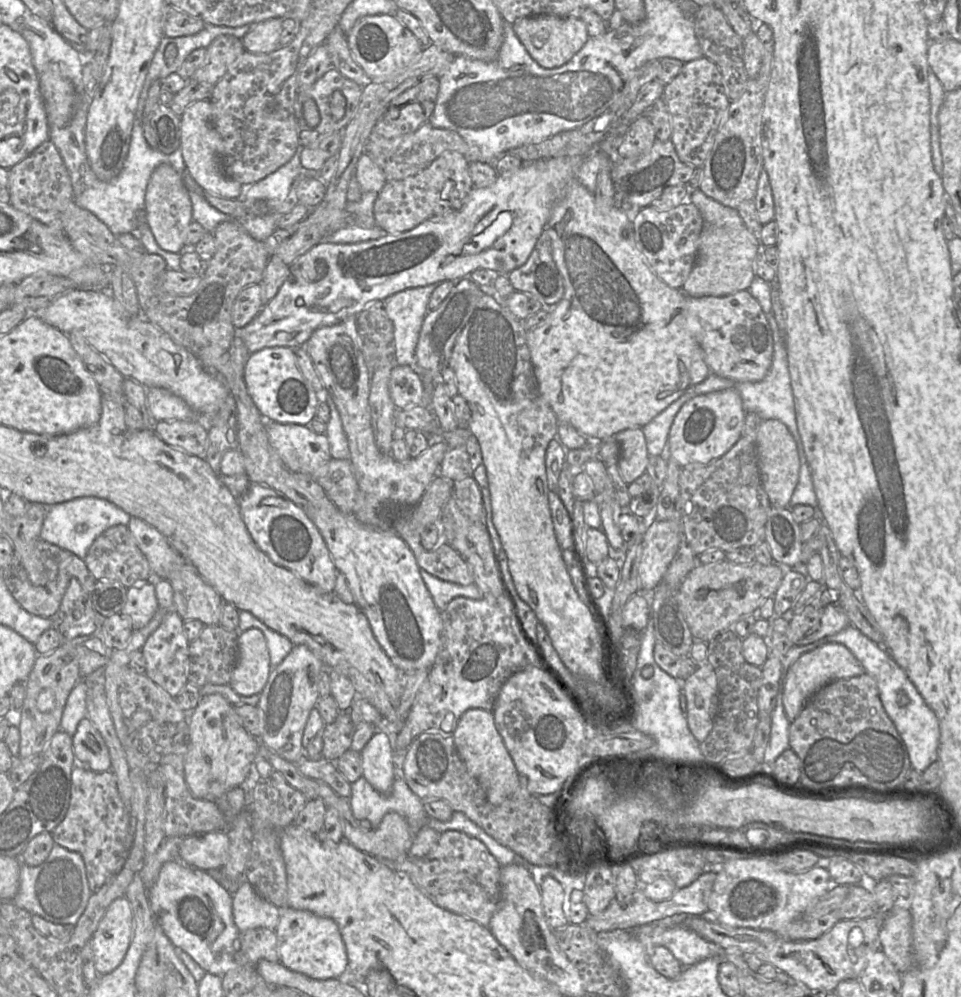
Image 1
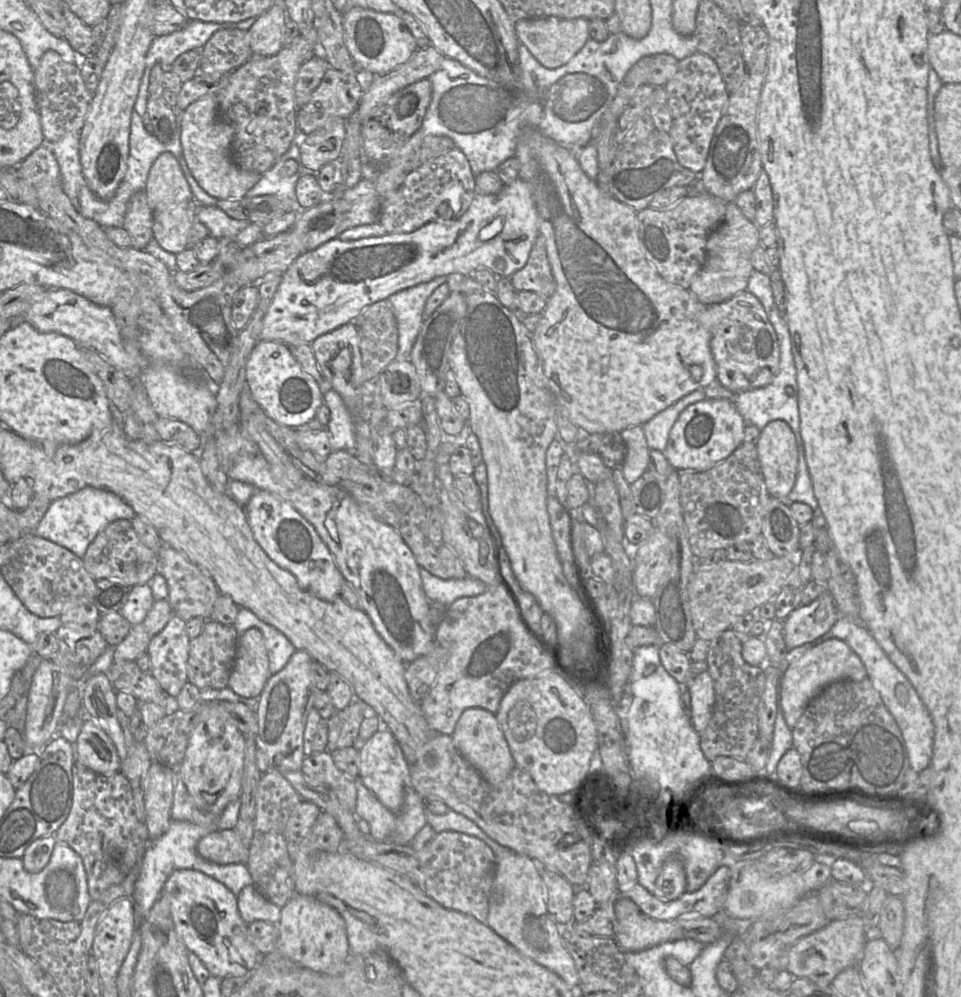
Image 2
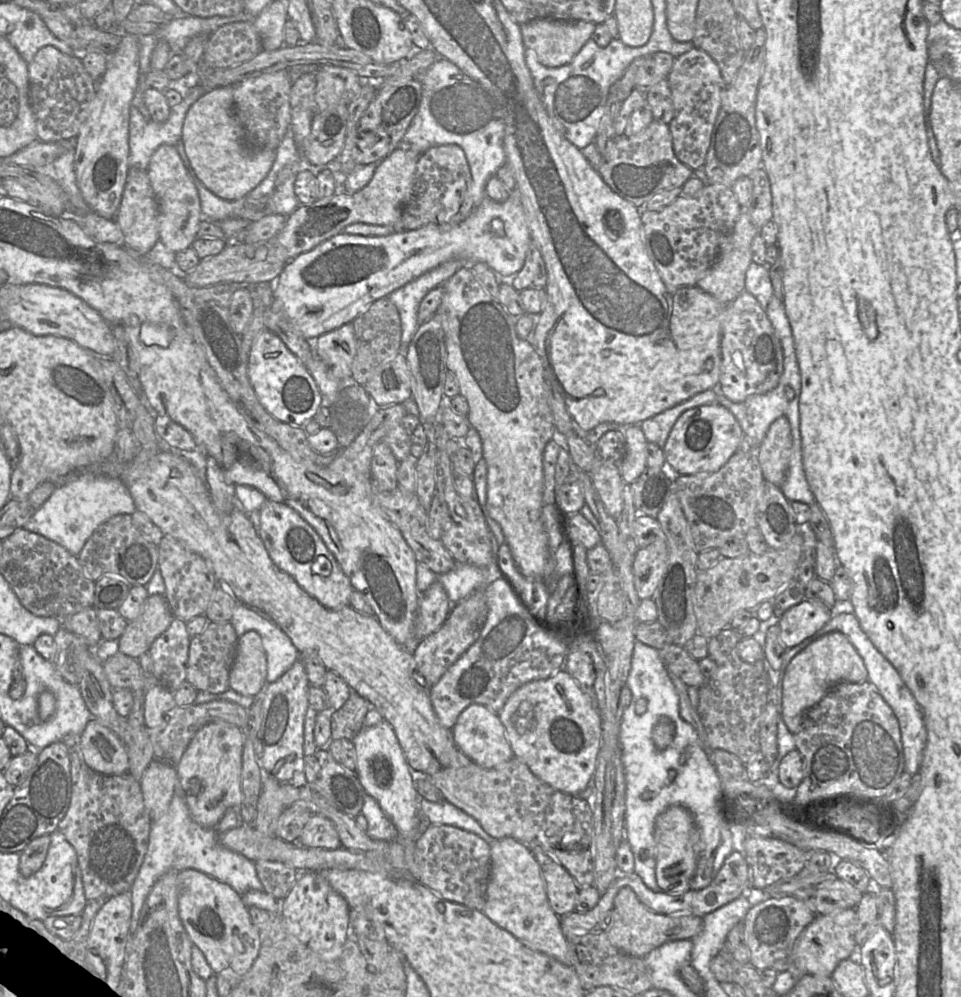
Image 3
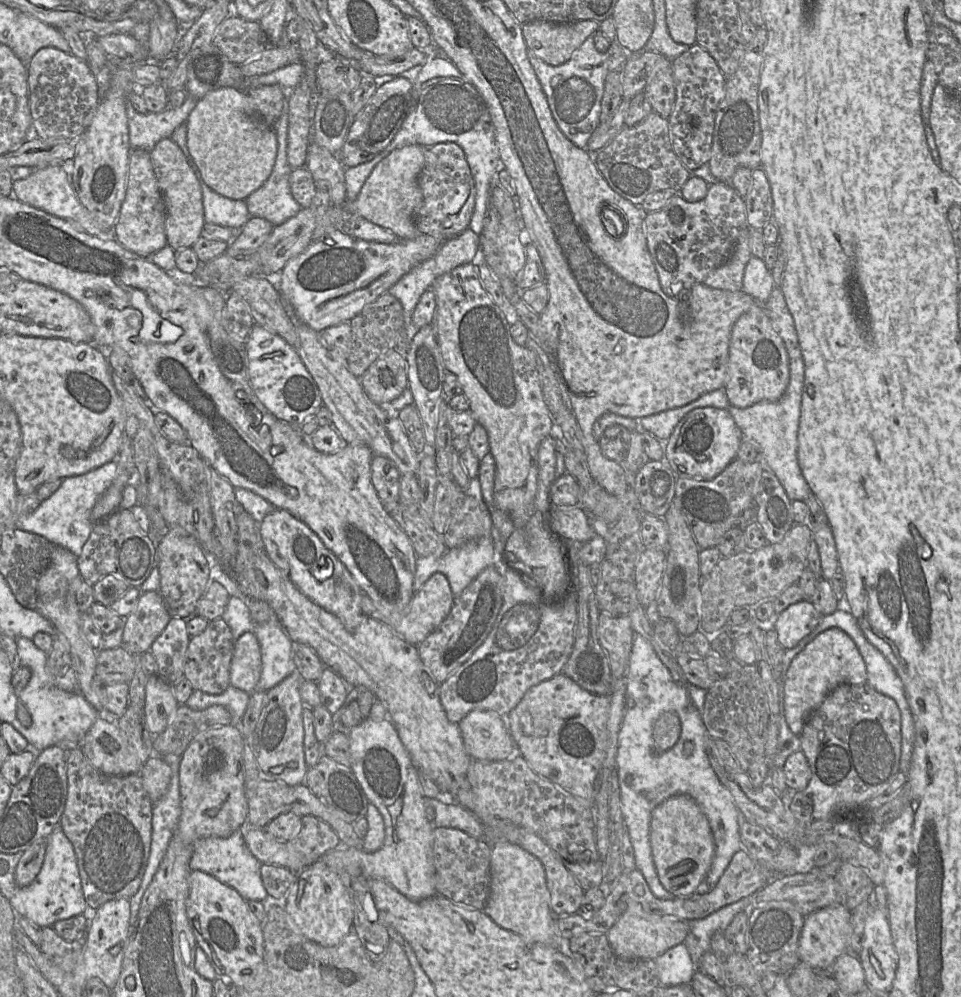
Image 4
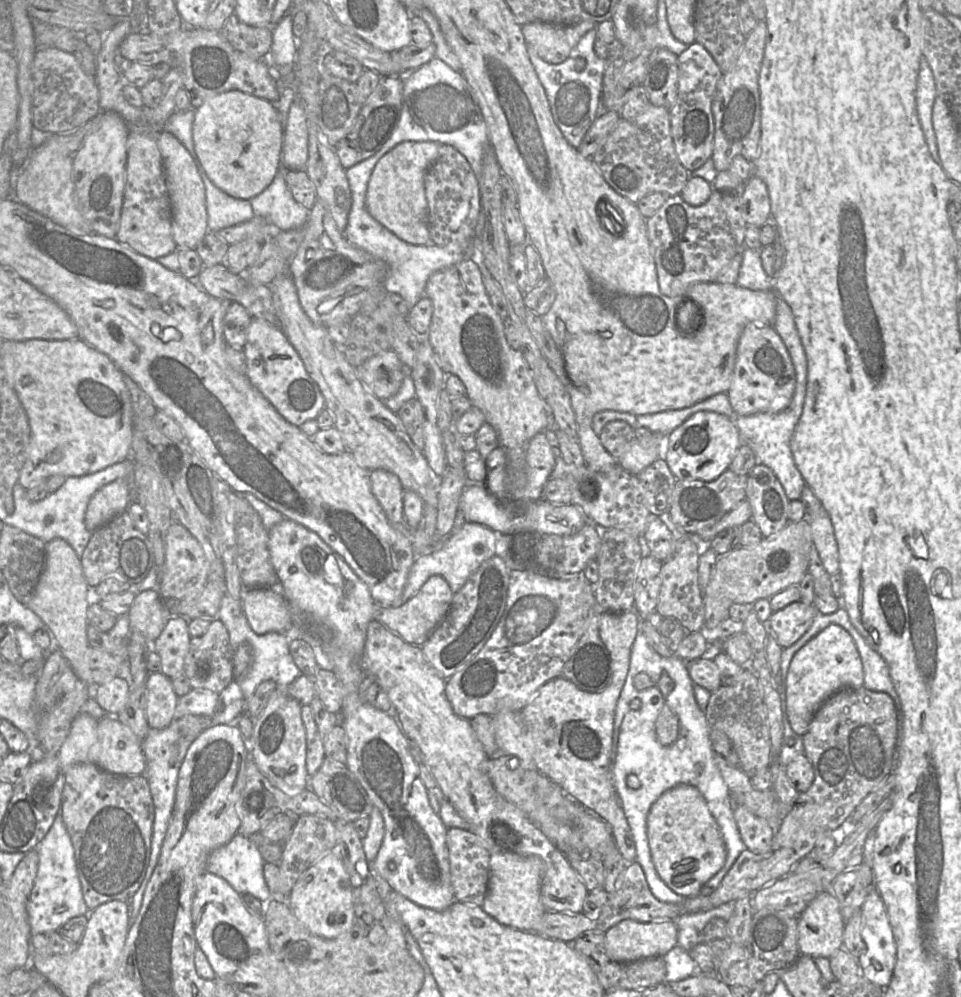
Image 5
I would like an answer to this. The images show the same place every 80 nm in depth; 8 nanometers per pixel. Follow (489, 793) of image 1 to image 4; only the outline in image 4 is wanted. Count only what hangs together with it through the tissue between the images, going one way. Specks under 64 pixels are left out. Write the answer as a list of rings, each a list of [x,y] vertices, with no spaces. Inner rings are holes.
[[[473,710],[458,724],[464,748],[472,760],[502,761],[519,754],[508,731],[506,718],[496,712]]]

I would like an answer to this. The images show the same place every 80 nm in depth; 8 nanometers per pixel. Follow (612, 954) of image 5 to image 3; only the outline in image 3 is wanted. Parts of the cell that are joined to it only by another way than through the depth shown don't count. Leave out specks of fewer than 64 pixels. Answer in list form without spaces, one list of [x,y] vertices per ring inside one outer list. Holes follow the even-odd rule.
[[[630,888],[619,891],[614,900],[606,934],[613,946],[632,957],[643,958],[655,948],[678,940],[692,940],[703,930],[703,918],[693,915],[661,915],[645,907]]]

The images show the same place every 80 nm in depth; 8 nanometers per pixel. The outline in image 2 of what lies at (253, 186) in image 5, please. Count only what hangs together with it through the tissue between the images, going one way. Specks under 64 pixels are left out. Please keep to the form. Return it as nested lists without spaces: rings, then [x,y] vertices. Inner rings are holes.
[[[208,94],[184,111],[181,125],[183,156],[198,184],[217,199],[241,199],[260,180],[261,174],[244,170],[231,157],[232,126],[218,116],[218,95]]]

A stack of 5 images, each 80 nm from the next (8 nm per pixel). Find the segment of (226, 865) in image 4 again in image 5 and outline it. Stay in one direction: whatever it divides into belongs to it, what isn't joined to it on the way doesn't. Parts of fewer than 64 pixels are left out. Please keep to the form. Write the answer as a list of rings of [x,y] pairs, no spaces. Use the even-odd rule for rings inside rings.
[[[236,833],[225,845],[213,850],[206,861],[206,872],[215,874],[226,880],[240,895],[251,894],[262,902],[269,901],[272,894],[265,882],[262,858],[257,844],[251,838]]]

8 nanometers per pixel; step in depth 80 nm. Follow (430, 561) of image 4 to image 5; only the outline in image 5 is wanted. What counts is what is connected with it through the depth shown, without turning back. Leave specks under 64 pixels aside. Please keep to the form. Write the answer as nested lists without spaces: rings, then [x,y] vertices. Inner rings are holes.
[[[464,522],[445,538],[443,545],[431,554],[417,555],[409,571],[400,604],[414,597],[432,575],[442,576],[455,594],[466,583],[470,575],[484,562],[495,555],[495,534],[487,526]]]

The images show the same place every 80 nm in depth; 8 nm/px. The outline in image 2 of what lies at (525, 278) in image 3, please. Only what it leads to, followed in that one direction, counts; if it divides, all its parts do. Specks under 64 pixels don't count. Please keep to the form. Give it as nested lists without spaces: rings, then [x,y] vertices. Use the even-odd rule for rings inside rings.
[[[538,235],[526,265],[516,271],[510,281],[519,291],[532,291],[543,298],[550,298],[556,289],[556,281],[547,257],[545,239]]]

